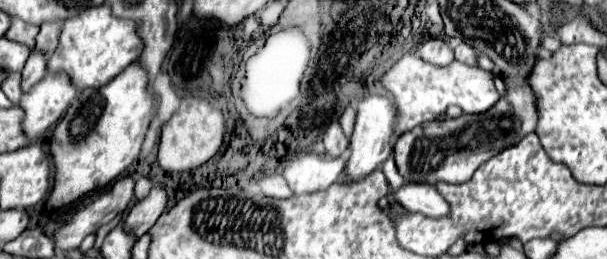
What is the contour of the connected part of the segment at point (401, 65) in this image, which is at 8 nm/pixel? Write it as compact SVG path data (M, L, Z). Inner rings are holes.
M404 55L380 77L380 85L394 97L398 111L394 135L400 137L404 131L410 131L426 121L434 121L436 115L444 113L450 105L462 107L464 113L486 113L500 99L500 93L494 85L496 77L502 77L500 71L484 71L480 67L468 67L460 61L440 67L426 63L416 55Z

